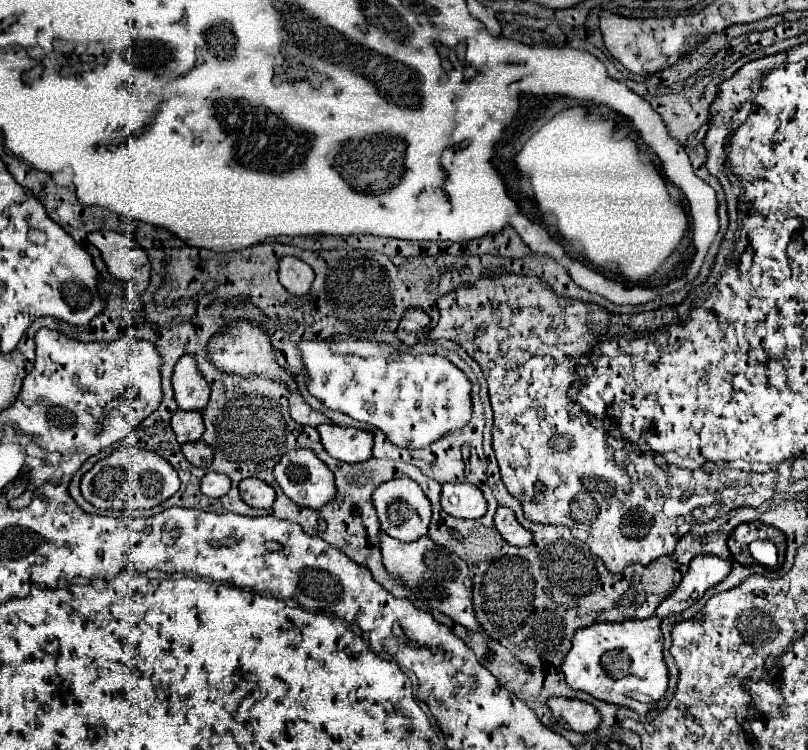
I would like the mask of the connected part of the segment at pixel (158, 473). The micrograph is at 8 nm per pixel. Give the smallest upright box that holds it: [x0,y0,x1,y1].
[81,448,179,510]

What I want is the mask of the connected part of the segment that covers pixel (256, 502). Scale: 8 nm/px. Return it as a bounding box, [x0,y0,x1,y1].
[239,478,275,508]

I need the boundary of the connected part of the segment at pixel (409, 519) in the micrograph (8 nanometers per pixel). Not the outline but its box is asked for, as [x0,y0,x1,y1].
[373,478,433,542]

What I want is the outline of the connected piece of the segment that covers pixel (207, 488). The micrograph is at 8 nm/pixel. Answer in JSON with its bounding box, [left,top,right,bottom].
[201,472,231,498]

